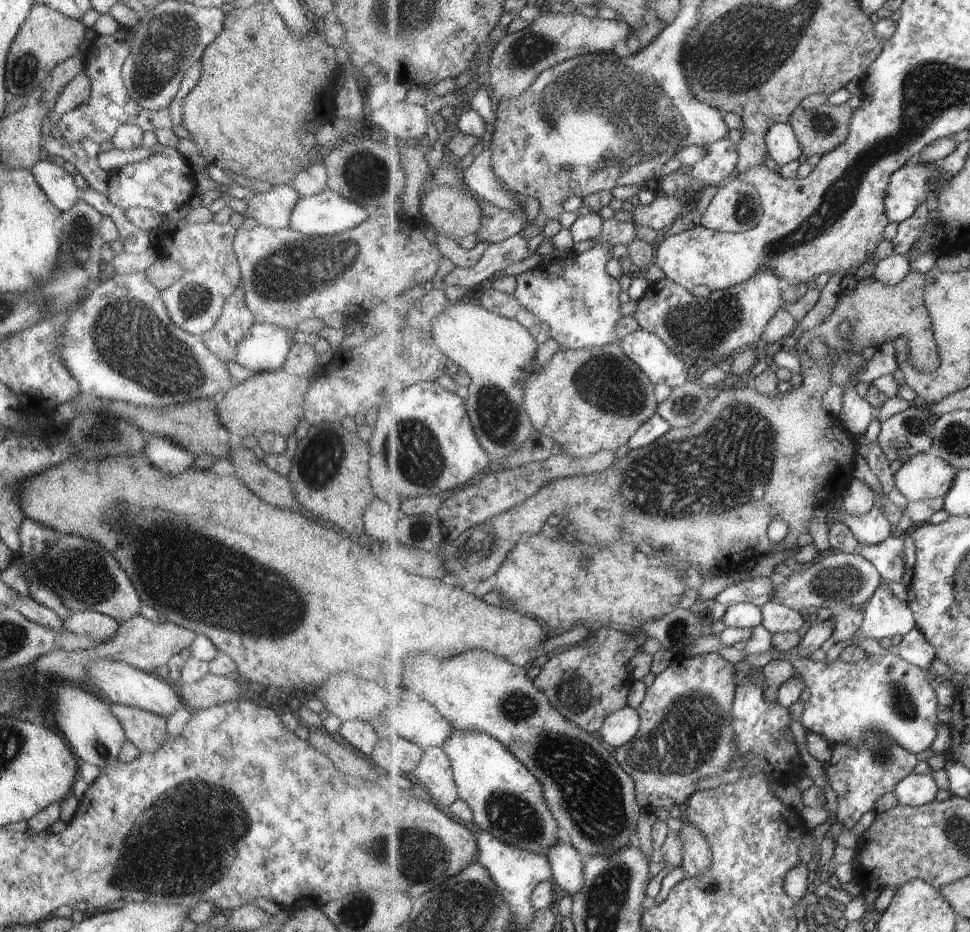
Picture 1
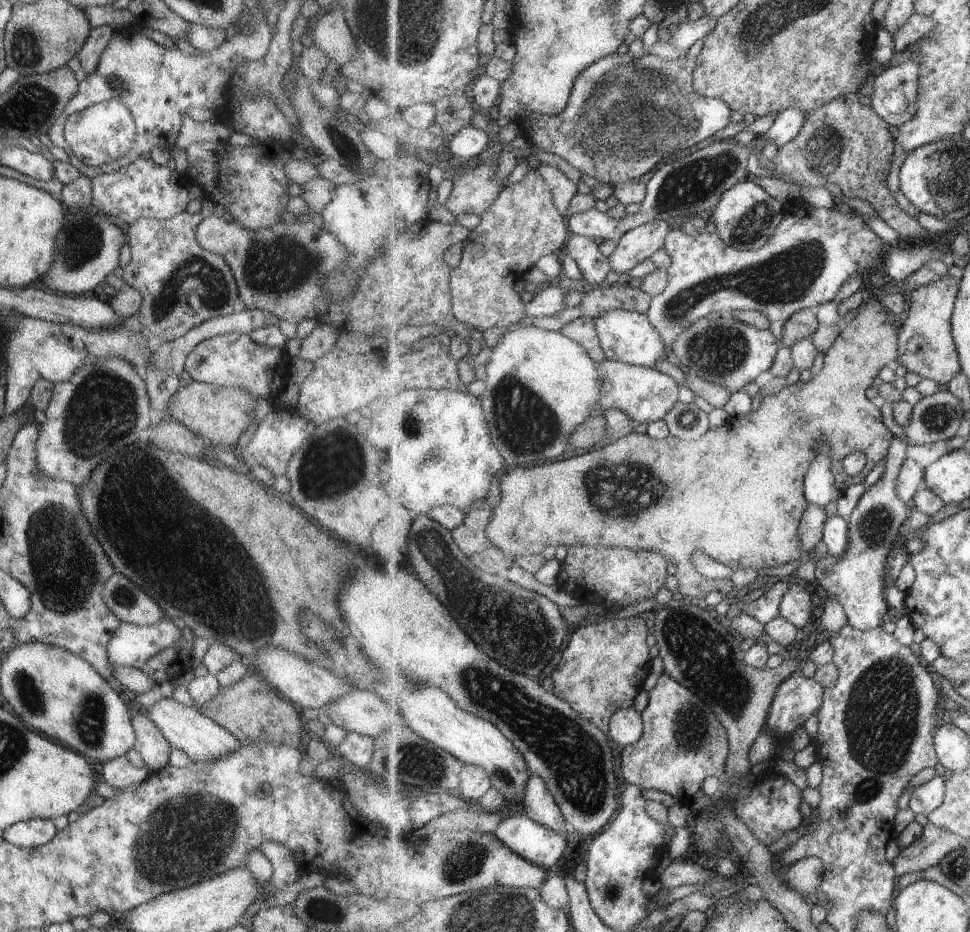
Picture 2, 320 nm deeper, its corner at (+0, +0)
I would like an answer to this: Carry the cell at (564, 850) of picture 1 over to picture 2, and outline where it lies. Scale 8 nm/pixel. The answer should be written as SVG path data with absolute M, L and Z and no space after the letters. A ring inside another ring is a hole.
M531 770L530 774L522 802L524 814L565 837L571 829L561 807L555 800L554 794L551 794L547 781L541 775L533 774Z

